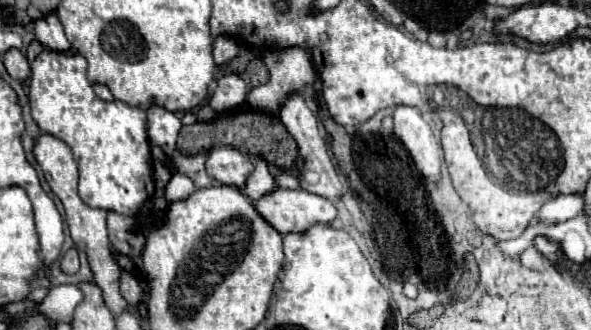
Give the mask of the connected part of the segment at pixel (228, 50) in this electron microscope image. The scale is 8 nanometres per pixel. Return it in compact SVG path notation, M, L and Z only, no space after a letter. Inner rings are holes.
M218 36L213 41L213 57L216 64L232 60L234 56L238 56L238 50L240 50L238 44L228 36Z

